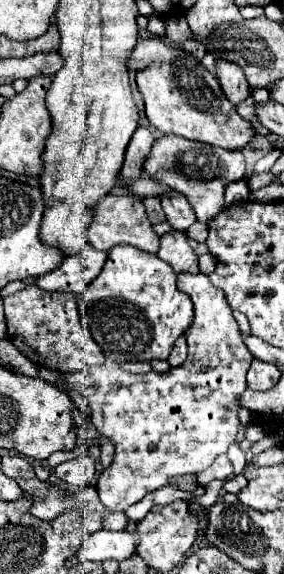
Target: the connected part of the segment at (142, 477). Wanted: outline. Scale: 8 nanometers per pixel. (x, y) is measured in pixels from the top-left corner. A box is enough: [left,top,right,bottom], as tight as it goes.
[63,274,253,512]

